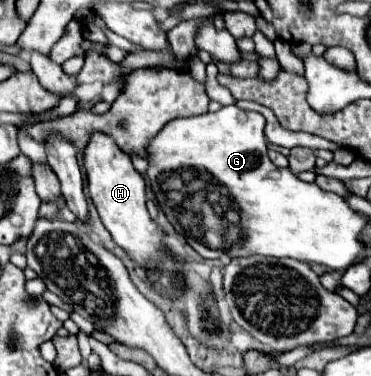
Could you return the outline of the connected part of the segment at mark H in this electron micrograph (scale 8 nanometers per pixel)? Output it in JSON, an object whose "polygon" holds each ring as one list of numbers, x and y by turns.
{"polygon":[[95,131,89,137,83,151,83,165,87,173,89,195,99,211,105,229,111,233,115,243,123,247,139,267,153,263,159,257,159,249,169,251,161,241,161,227,149,217,145,207,145,179,135,171,131,157,123,153,109,135]]}

